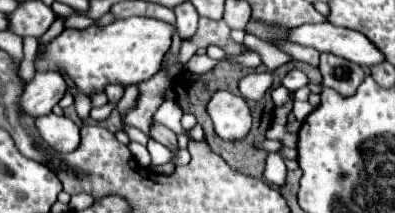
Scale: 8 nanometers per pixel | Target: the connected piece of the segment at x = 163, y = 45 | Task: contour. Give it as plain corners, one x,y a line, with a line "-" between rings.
156,18
116,20
106,28
88,26
84,30
64,30
46,46
44,58
36,58
36,70
64,68
84,94
102,92
106,84
140,84
152,78
170,52
174,26

